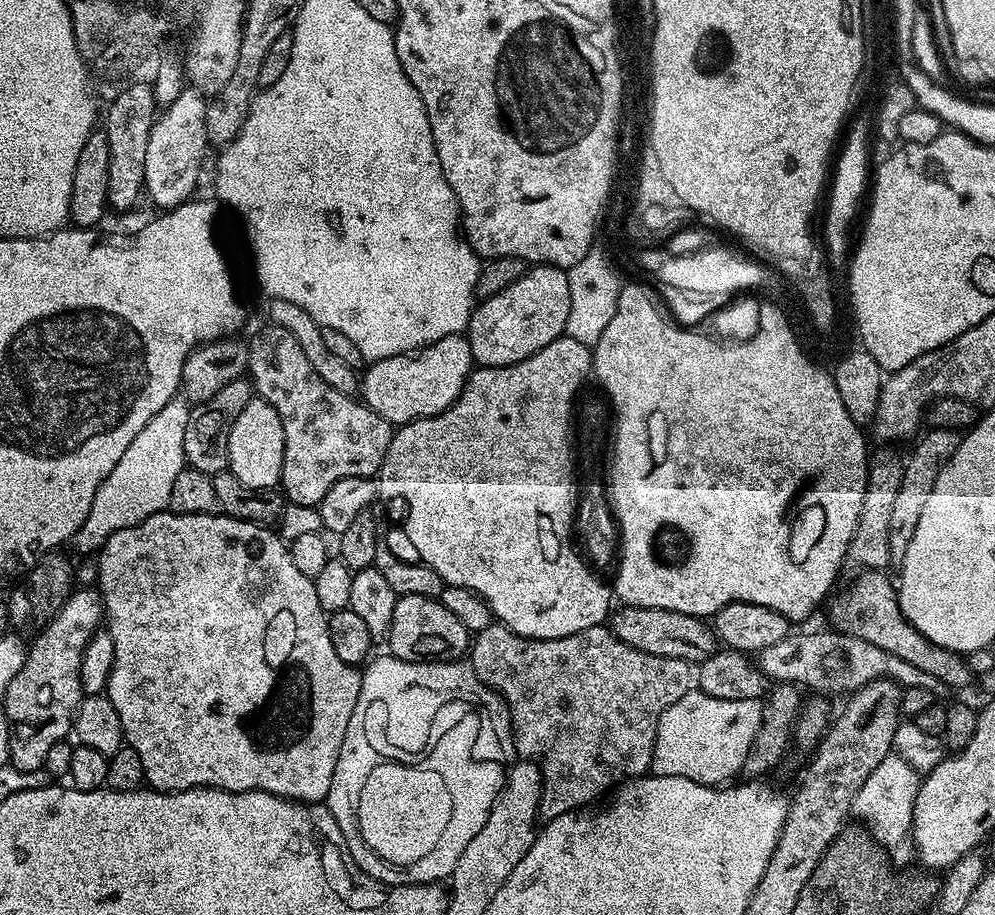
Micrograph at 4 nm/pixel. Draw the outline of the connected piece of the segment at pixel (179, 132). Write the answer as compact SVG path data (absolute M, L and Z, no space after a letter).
M185 90L174 102L167 105L155 117L150 142L146 146L146 170L144 171L143 191L160 210L171 210L183 204L193 195L196 183L200 180L200 167L204 164L204 151L210 148L210 141L206 134L206 100L199 91Z

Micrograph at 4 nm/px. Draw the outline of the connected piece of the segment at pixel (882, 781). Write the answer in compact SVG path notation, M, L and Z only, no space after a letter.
M889 754L863 783L855 796L853 813L865 824L875 842L890 848L906 840L912 829L913 804L916 801L920 776L897 754Z

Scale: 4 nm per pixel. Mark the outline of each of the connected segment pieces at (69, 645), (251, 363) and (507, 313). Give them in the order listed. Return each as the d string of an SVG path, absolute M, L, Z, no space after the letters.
M95 587L80 588L69 595L53 620L39 629L40 637L31 641L22 670L14 674L10 690L2 697L2 711L12 724L10 762L23 772L39 772L50 754L50 746L72 732L72 719L82 699L80 663L84 647L104 620L104 604Z
M267 327L253 338L252 344L247 345L246 372L249 377L252 375L252 384L256 387L255 395L259 399L269 400L274 410L278 410L278 418L282 418L284 457L279 487L283 495L291 503L315 508L326 494L326 490L330 490L330 486L338 482L338 478L375 477L379 473L386 450L392 441L394 428L359 399L326 386L326 382L322 382L322 378L314 374L314 366L310 366L306 354L302 354L302 346L298 346L298 338L294 338L290 330Z
M551 266L529 267L524 276L518 278L518 282L506 286L506 290L494 294L488 300L480 300L473 307L472 317L468 319L466 329L472 359L477 365L486 368L501 368L522 362L530 358L530 354L538 354L542 346L550 346L550 342L565 335L566 318L570 318L570 286L567 271Z

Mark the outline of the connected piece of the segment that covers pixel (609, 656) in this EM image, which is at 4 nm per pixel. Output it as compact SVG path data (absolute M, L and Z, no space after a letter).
M493 622L486 626L486 630L475 633L470 644L470 663L483 684L487 684L493 693L501 692L504 695L500 696L506 705L509 718L512 720L512 736L521 751L521 757L525 761L538 762L543 771L543 792L539 815L545 821L558 818L567 812L587 809L591 805L588 803L598 799L603 792L609 791L608 793L611 793L624 781L645 775L652 767L652 751L654 750L660 716L667 708L674 706L674 702L678 702L678 698L686 695L694 684L694 668L689 661L646 654L642 650L622 642L612 633L611 627L604 624L595 624L590 626L590 630L582 630L578 634L570 634L566 638L558 638L557 640L527 640L525 636L520 636L509 630L505 624Z

